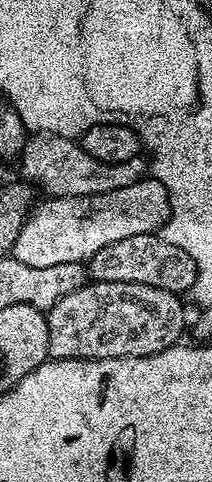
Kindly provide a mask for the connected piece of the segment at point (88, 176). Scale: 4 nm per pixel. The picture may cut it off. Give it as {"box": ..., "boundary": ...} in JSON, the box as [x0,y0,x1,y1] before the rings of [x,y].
{"box":[17,134,142,197],"boundary":[[[40,134],[28,138],[23,153],[17,160],[17,166],[23,170],[22,178],[36,188],[47,190],[51,197],[85,197],[97,193],[109,193],[113,189],[125,189],[132,179],[142,170],[138,160],[106,163],[89,157],[85,149],[75,139],[66,139],[60,135]]]}

